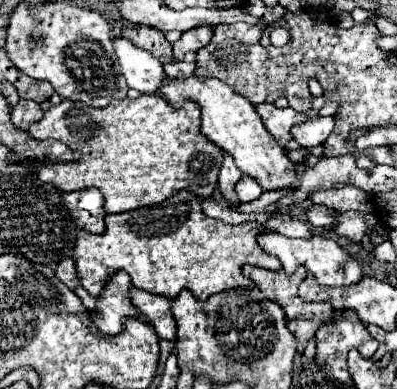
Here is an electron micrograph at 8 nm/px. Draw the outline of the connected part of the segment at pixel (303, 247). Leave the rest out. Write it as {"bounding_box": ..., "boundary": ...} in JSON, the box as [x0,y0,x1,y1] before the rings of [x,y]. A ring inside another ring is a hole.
{"bounding_box":[257,230,363,286],"boundary":[[[263,230],[257,234],[257,242],[265,252],[269,252],[281,260],[283,270],[287,274],[293,274],[297,270],[297,266],[305,266],[307,272],[311,272],[323,286],[349,286],[349,284],[359,282],[359,278],[363,276],[355,258],[351,254],[347,254],[347,250],[343,250],[335,240],[331,240],[327,236],[287,238],[283,234]]]}

